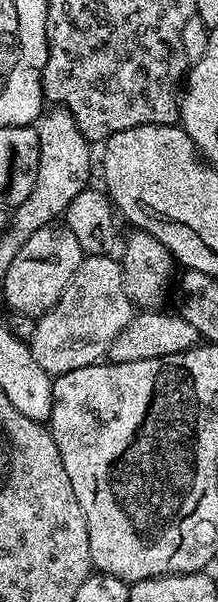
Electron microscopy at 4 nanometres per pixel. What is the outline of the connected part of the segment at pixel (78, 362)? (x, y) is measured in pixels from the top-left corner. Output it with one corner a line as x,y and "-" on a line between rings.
106,254
84,257
55,307
38,315
36,331
29,341
33,360
52,376
94,366
136,313
137,307
125,290
122,265

